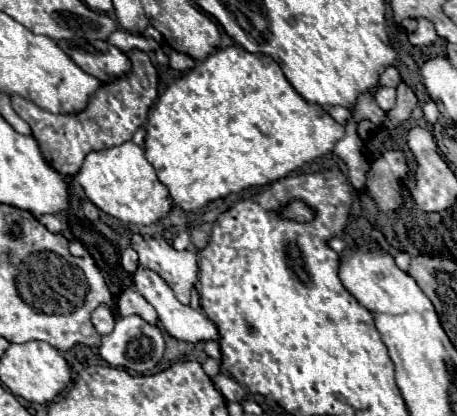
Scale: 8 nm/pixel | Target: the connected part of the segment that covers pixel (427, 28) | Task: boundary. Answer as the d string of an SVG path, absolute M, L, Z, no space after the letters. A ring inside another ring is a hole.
M417 18L417 30L413 34L409 34L409 42L411 46L417 46L417 48L423 48L423 46L429 46L433 44L437 38L435 34L435 28L429 20L425 18Z

